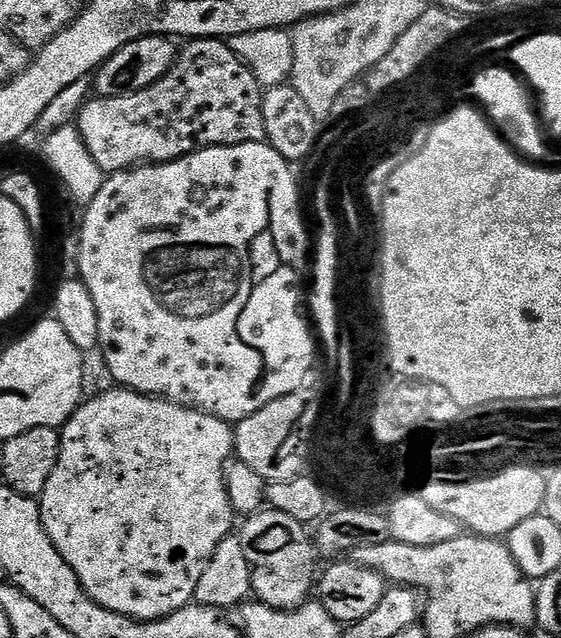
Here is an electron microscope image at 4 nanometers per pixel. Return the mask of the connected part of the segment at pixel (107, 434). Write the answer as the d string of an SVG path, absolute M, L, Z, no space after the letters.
M116 386L113 389L113 392L104 392L93 400L85 399L75 414L64 423L60 432L60 457L54 466L54 474L50 474L50 482L46 482L44 493L38 498L40 520L50 542L56 547L58 554L62 554L70 570L74 570L85 594L94 603L111 612L127 616L129 620L160 620L195 601L198 578L202 578L202 570L206 570L208 559L227 536L233 535L234 513L224 485L224 474L234 456L236 437L233 425L227 420L199 412L196 408L172 404L169 400L145 396L143 392L134 392L131 388Z

